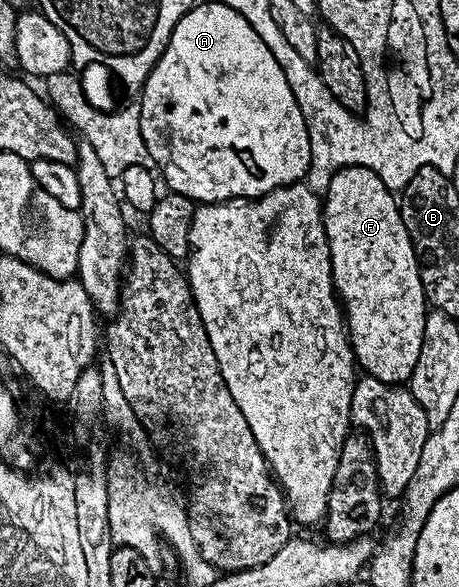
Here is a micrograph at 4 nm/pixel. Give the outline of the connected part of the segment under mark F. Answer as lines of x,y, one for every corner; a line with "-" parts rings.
345,165
331,175
323,201
323,222
335,292
345,310
347,336
351,339
358,368
366,376
376,377
390,385
410,382
413,367
417,367
417,355
421,355
429,306
423,295
419,264
409,231
405,231
405,223
401,223
396,194
387,189
373,171
360,165

